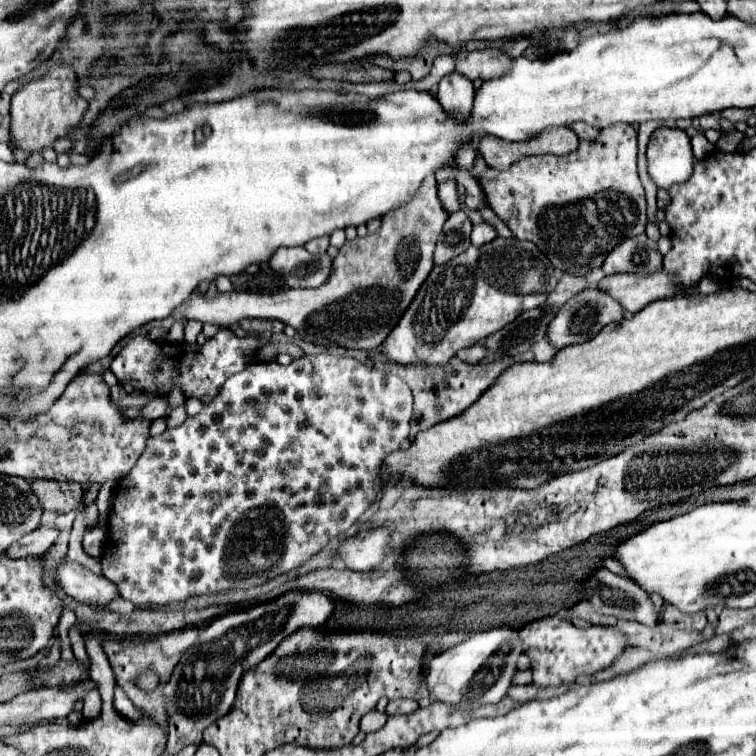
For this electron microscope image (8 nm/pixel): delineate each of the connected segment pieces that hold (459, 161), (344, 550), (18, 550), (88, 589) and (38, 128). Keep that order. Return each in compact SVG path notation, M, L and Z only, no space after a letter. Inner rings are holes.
M462 145L458 155L456 155L456 165L460 169L466 169L472 173L472 167L474 167L474 149L470 145Z
M362 529L356 535L344 537L340 541L340 545L336 549L336 559L340 559L340 563L350 571L370 571L372 567L382 563L382 559L386 557L388 541L390 541L390 533L384 529Z
M40 527L28 535L24 535L16 545L12 545L6 555L12 559L18 557L40 557L44 553L48 553L48 549L54 545L58 537L58 529L56 527Z
M62 561L54 573L56 583L64 589L66 595L76 599L78 603L104 609L114 599L120 597L118 587L102 575L90 573L86 567L78 563Z
M54 65L42 79L34 79L20 87L12 97L12 123L10 135L14 149L20 151L44 151L60 137L68 137L82 121L82 115L88 109L88 101L78 95L76 77L72 67Z

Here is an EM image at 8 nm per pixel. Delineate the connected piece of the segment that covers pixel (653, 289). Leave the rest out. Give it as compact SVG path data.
M660 271L656 275L644 275L644 273L606 275L598 283L598 287L602 291L608 291L608 295L614 295L614 299L630 313L640 311L652 301L668 299L678 291L666 271Z

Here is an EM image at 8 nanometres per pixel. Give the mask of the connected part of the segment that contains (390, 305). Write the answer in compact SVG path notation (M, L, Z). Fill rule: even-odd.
M428 175L410 205L386 213L382 217L382 227L376 233L346 241L338 249L332 273L322 287L285 288L277 293L232 291L218 293L214 299L208 299L202 293L192 293L182 305L184 317L202 323L218 323L220 327L230 327L242 319L278 319L284 325L294 327L300 339L314 345L342 345L346 349L372 351L380 347L396 327L418 287L432 271L432 253L448 215L450 213L438 199L434 175Z

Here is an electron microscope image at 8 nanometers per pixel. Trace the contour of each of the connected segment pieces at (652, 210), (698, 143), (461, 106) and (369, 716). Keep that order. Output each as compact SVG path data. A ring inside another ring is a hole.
M638 153L638 173L640 173L642 185L644 185L644 189L646 189L646 197L648 197L648 219L654 221L654 215L656 215L656 191L658 191L658 187L652 183L652 179L650 179L650 175L648 175L644 157L646 157L646 155Z
M698 133L692 137L692 149L694 149L694 157L696 159L704 159L706 155L710 155L716 147L712 143L708 143L708 139L704 137L704 133Z
M456 71L444 75L440 81L438 101L446 111L460 111L460 117L466 117L474 101L472 81L464 79L462 75L456 75Z
M370 711L370 713L366 713L366 715L362 717L362 721L360 721L360 731L364 731L364 733L374 733L374 731L378 731L380 727L384 727L386 719L388 719L386 713Z

